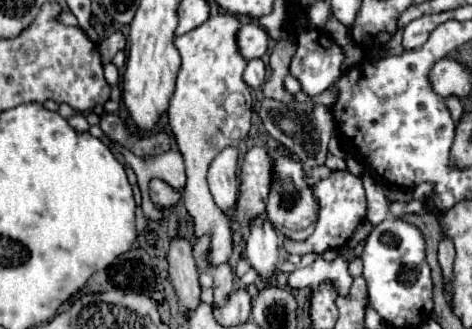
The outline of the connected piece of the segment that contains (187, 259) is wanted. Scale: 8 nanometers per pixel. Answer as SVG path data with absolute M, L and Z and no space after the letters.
M173 237L167 251L169 277L183 313L197 307L199 299L199 267L193 259L193 245L185 237Z

